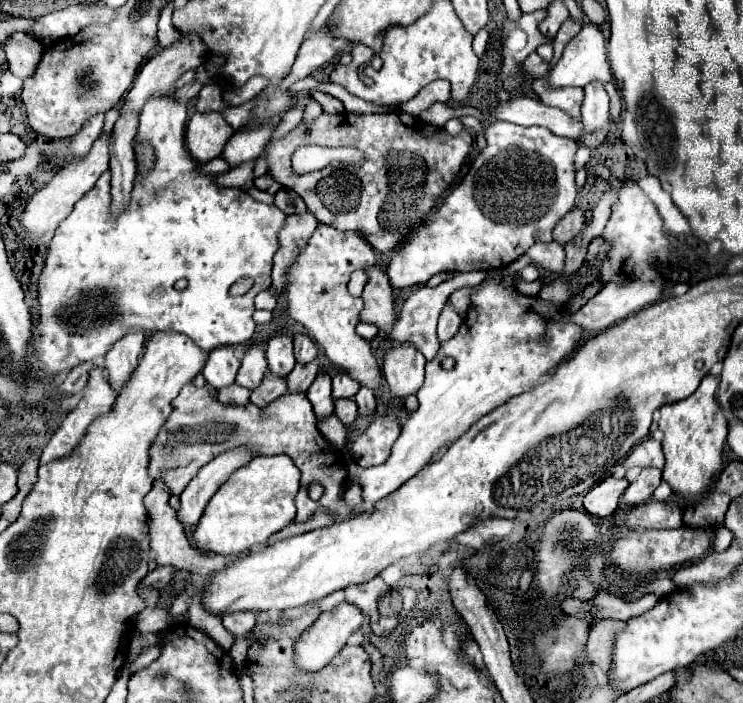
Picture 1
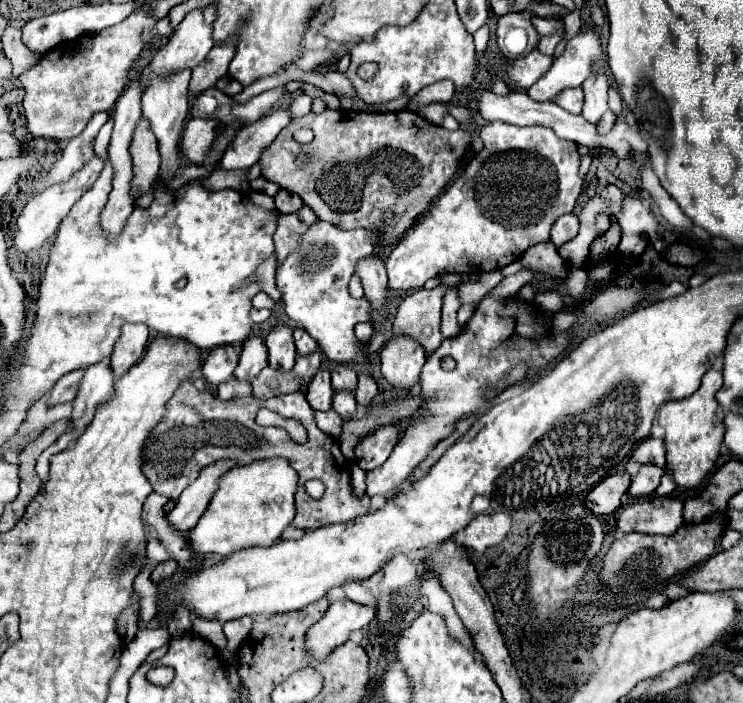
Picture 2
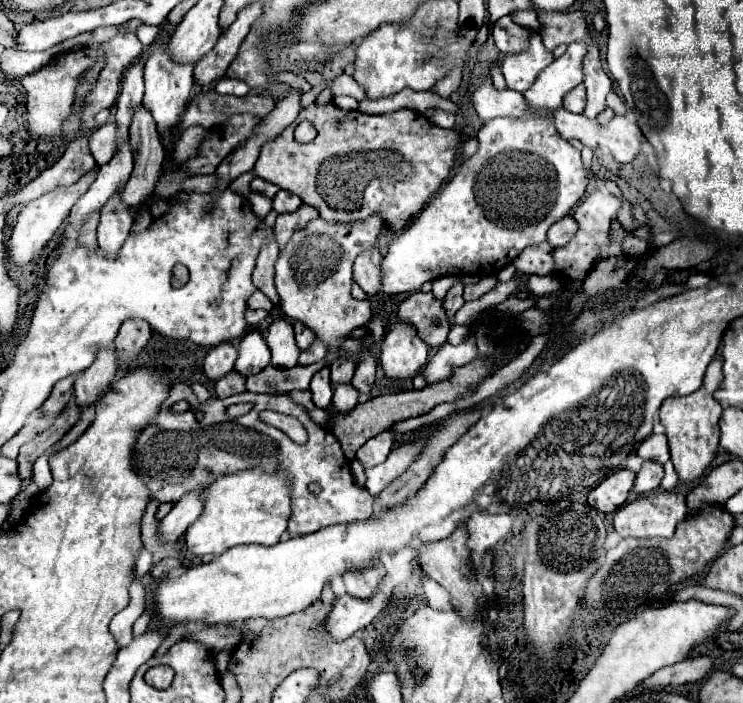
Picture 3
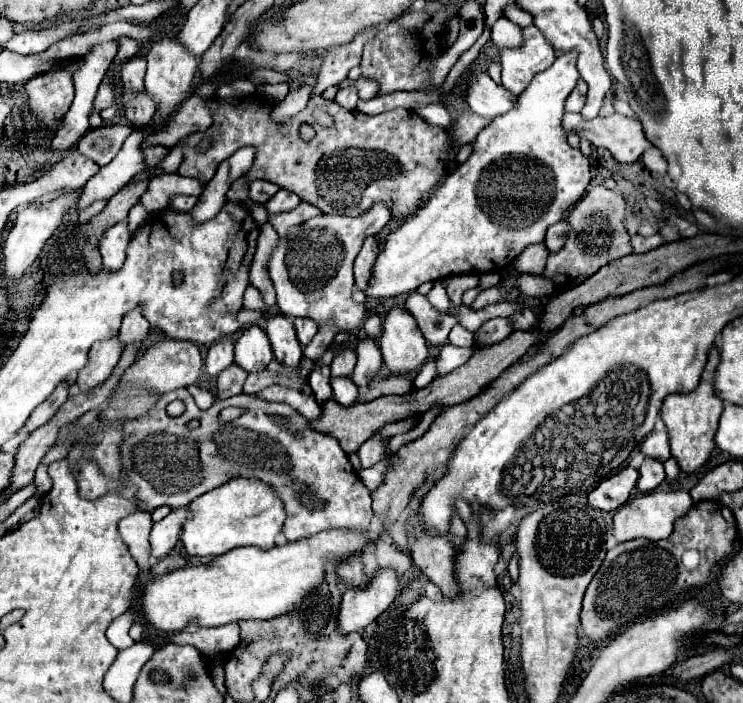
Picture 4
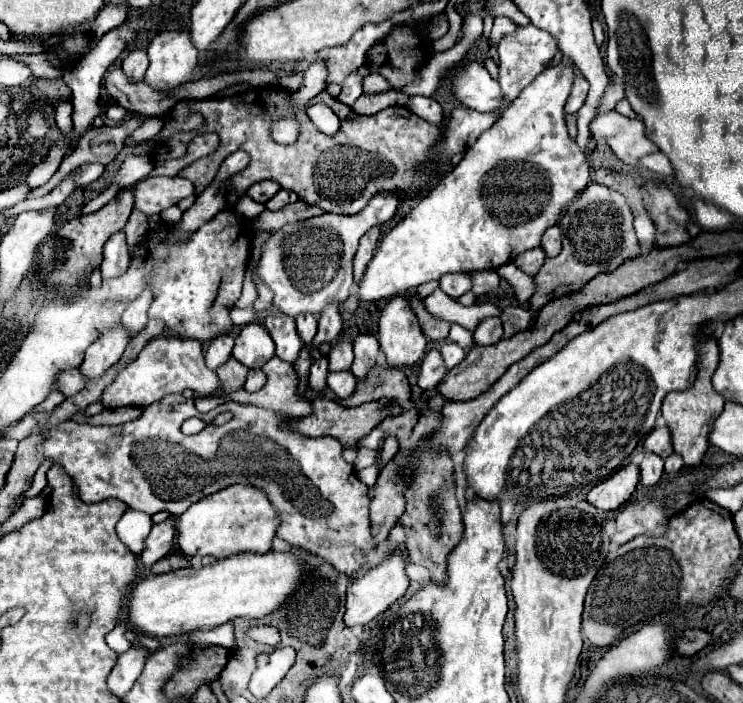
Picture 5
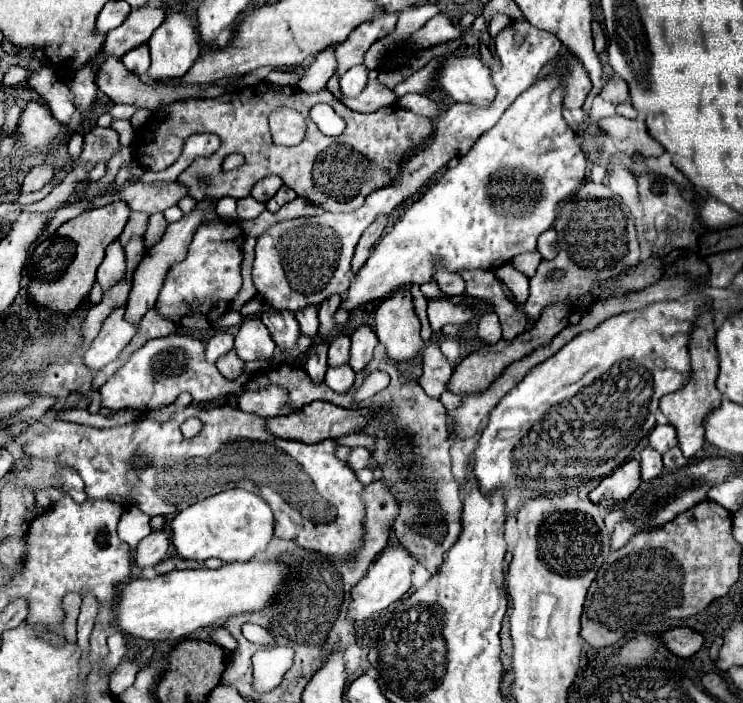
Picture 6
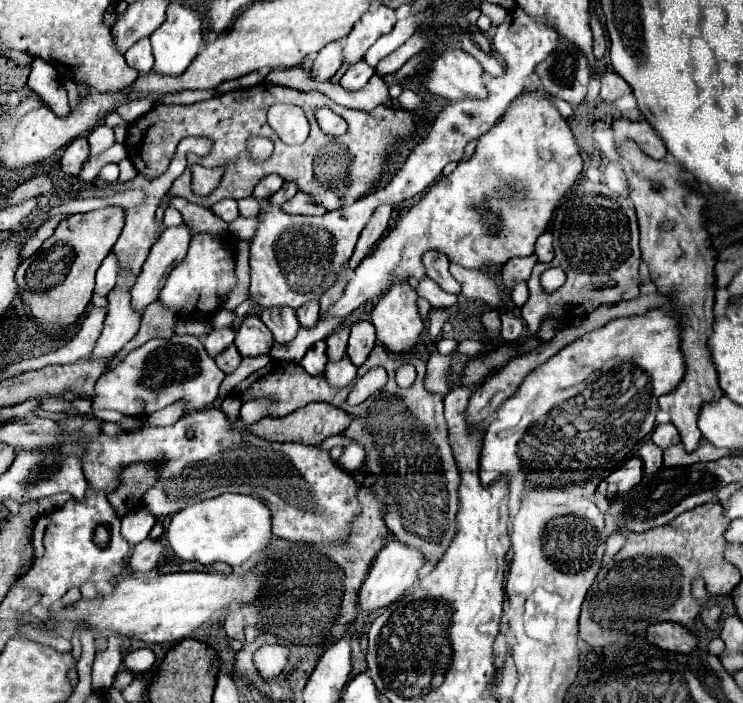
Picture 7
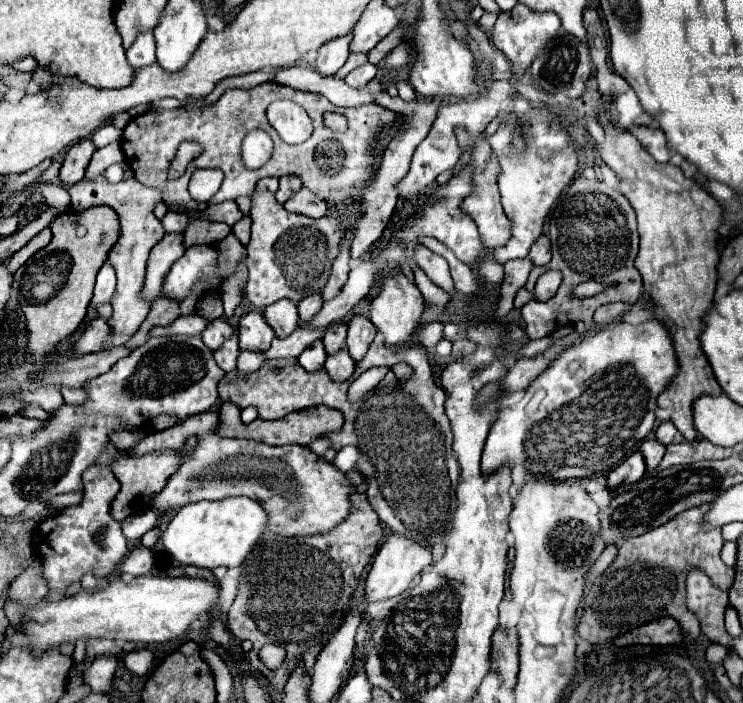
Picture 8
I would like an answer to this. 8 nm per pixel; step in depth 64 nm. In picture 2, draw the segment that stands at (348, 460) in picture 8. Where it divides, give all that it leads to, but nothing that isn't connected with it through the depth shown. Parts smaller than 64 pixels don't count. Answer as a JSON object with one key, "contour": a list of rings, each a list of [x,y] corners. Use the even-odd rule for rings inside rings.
{"contour":[[[388,424],[378,428],[372,436],[364,438],[356,446],[356,464],[366,472],[384,464],[396,442],[398,442],[398,426]]]}

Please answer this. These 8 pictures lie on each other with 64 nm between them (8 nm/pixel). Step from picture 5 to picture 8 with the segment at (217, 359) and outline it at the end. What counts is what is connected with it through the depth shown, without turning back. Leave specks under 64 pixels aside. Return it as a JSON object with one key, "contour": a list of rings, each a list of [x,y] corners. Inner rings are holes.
{"contour":[[[212,320],[202,332],[202,340],[210,350],[218,350],[226,338],[232,336],[232,326],[226,320]]]}

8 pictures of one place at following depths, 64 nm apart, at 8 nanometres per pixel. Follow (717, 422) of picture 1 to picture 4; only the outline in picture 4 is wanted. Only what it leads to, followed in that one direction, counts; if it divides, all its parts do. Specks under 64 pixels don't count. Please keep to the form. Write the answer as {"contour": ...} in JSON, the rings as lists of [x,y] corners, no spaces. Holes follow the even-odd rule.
{"contour":[[[712,348],[696,390],[686,392],[686,394],[670,394],[664,400],[662,410],[660,410],[660,416],[668,428],[672,456],[678,460],[678,464],[684,472],[696,472],[708,460],[708,456],[714,448],[712,438],[714,438],[716,428],[718,428],[718,418],[724,410],[724,402],[716,396],[714,386],[712,386],[712,378],[714,378],[718,362],[720,362],[720,352],[716,348]]]}

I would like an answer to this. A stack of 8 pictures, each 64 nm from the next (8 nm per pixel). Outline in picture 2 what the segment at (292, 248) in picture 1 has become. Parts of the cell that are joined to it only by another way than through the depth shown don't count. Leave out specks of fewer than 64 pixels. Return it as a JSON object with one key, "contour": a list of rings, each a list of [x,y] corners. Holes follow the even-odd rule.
{"contour":[[[304,206],[298,212],[292,214],[282,214],[278,218],[278,228],[274,232],[274,244],[276,244],[276,256],[278,256],[278,264],[294,250],[298,238],[316,222],[316,214],[312,212],[312,208]]]}

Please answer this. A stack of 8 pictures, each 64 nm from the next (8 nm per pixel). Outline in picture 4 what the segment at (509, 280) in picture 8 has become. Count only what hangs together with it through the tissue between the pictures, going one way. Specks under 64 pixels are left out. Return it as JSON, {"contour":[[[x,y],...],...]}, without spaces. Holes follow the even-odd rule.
{"contour":[[[534,244],[534,246],[528,246],[514,262],[512,266],[520,272],[520,270],[538,270],[538,272],[532,272],[532,274],[540,274],[546,266],[546,258],[548,258],[548,248],[544,244]]]}

